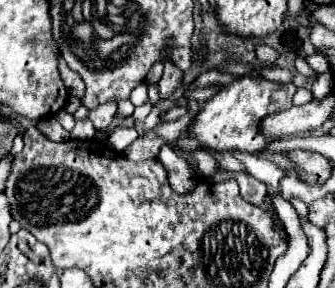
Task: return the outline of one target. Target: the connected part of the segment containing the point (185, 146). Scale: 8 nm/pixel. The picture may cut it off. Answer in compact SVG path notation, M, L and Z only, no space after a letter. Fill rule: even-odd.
M240 78L222 88L216 96L212 96L204 108L194 116L188 138L178 140L178 148L192 154L196 150L204 152L248 152L254 154L266 146L264 136L260 134L258 126L260 120L268 114L286 110L293 105L293 96L296 86L293 83L278 83L264 78L252 80L252 78Z

